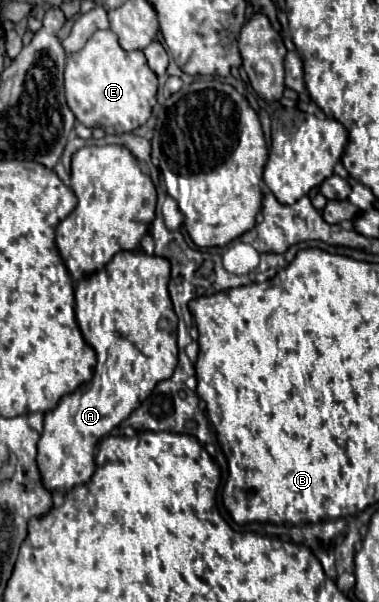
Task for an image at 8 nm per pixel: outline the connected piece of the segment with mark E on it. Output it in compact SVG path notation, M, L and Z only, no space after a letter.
M106 29L96 31L80 51L70 53L66 59L64 89L66 103L82 125L90 129L102 127L108 135L116 135L134 131L148 121L156 105L158 79L142 51L124 51L118 45L118 37Z

